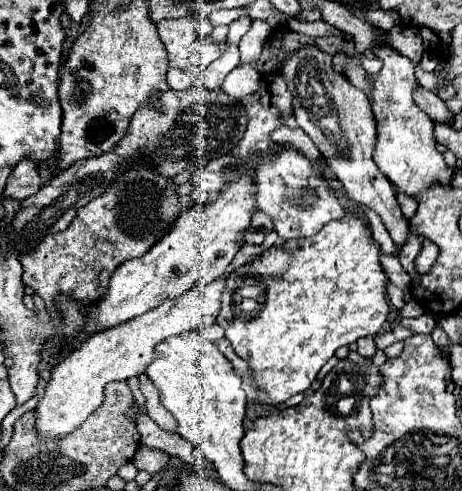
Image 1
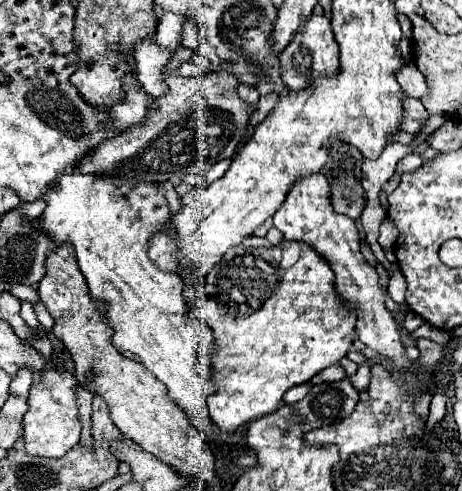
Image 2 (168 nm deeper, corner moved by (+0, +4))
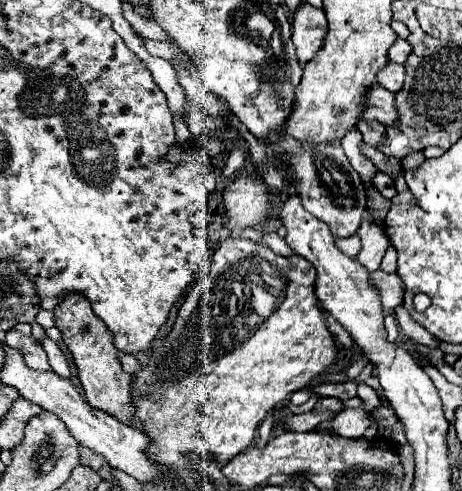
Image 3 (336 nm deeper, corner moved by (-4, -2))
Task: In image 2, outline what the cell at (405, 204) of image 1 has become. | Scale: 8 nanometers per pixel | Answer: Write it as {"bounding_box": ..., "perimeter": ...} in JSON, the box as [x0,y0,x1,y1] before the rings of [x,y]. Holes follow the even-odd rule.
{"bounding_box":[378,216,398,248],"perimeter":[[[388,216],[388,218],[380,224],[380,238],[378,238],[378,242],[380,242],[382,248],[390,248],[390,246],[394,246],[397,238],[398,228],[396,228],[396,222]]]}

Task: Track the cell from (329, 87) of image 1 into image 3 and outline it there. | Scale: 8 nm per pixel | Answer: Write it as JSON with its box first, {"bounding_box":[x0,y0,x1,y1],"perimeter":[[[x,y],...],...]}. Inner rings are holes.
{"bounding_box":[292,2,328,62],"perimeter":[[[302,2],[294,12],[292,22],[292,42],[300,62],[308,62],[312,54],[322,46],[322,38],[328,32],[326,16],[322,8],[314,8],[308,2]]]}

